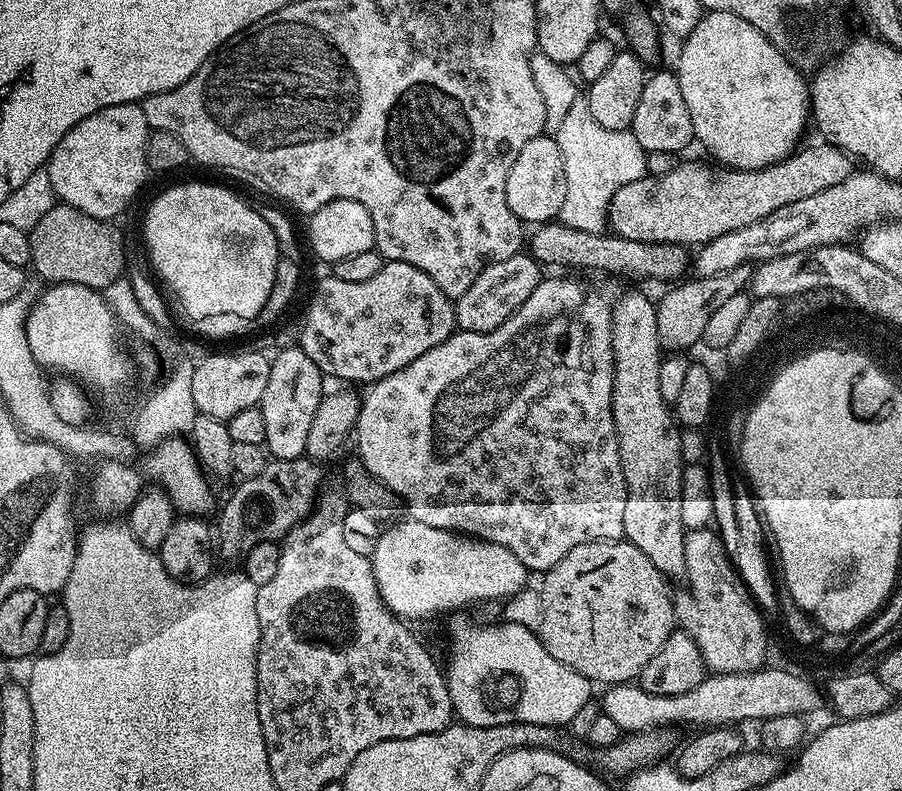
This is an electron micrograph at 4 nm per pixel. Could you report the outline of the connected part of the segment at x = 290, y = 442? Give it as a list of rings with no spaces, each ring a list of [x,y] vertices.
[[[297,346],[277,351],[270,360],[270,382],[262,390],[258,407],[266,421],[266,438],[263,445],[269,457],[278,460],[298,460],[306,453],[306,434],[310,434],[310,422],[325,395],[325,377],[310,362],[310,354]]]

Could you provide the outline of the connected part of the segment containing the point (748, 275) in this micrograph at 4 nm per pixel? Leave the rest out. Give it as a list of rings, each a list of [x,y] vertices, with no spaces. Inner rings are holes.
[[[743,264],[742,266],[734,266],[734,270],[726,270],[726,274],[714,274],[714,278],[706,278],[705,276],[696,276],[695,278],[691,278],[692,280],[685,279],[683,282],[677,283],[675,286],[669,287],[672,288],[668,293],[665,294],[661,300],[658,300],[656,304],[656,317],[658,318],[658,338],[660,339],[661,349],[667,350],[669,353],[676,354],[681,350],[688,350],[684,348],[692,348],[701,343],[703,341],[703,332],[706,330],[706,324],[709,322],[710,318],[714,315],[714,310],[718,309],[718,306],[721,306],[725,303],[725,301],[729,301],[734,294],[738,294],[739,292],[745,291],[749,287],[750,281],[752,279],[753,273],[753,265]]]

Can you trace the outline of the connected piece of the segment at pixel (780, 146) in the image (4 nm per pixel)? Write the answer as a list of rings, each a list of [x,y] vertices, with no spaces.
[[[705,11],[691,34],[682,40],[679,45],[680,57],[676,60],[674,71],[678,78],[678,86],[682,86],[682,99],[686,102],[686,107],[690,110],[690,122],[692,123],[692,135],[716,160],[721,160],[723,167],[728,170],[738,172],[757,172],[760,168],[765,168],[771,164],[776,164],[780,160],[787,160],[793,152],[797,151],[801,143],[800,135],[804,132],[804,127],[810,124],[810,84],[805,73],[801,72],[783,56],[773,44],[763,36],[757,28],[750,26],[746,18],[738,18],[738,14],[729,12],[709,12]]]

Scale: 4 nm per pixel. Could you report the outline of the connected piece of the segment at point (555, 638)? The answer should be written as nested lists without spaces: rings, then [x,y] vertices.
[[[625,539],[591,540],[582,546],[574,546],[574,550],[570,550],[570,554],[566,554],[566,558],[562,558],[562,562],[558,562],[551,570],[543,573],[541,580],[544,581],[538,584],[541,612],[538,629],[540,641],[546,646],[546,650],[550,650],[550,654],[554,658],[558,658],[558,662],[570,666],[570,670],[582,674],[587,680],[591,680],[597,685],[611,686],[635,681],[640,675],[642,666],[646,666],[646,662],[650,662],[650,658],[654,658],[654,654],[658,654],[658,650],[662,650],[662,642],[666,642],[666,638],[670,638],[670,634],[677,627],[674,596],[671,591],[668,593],[669,581],[654,566],[654,562],[650,562],[650,558],[646,558],[646,554],[642,554],[642,550],[638,550],[638,546],[629,544]]]

